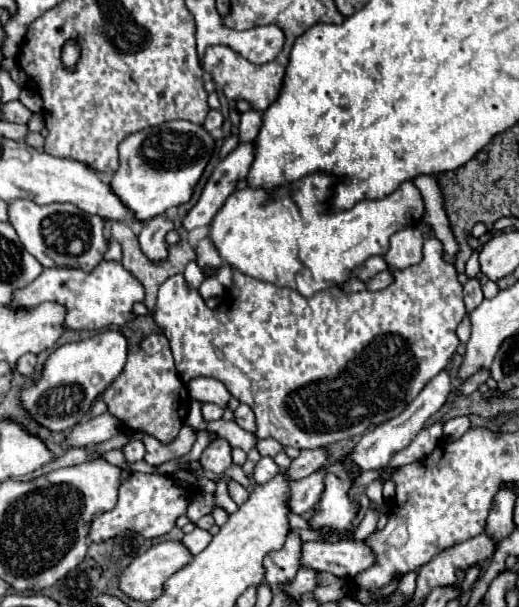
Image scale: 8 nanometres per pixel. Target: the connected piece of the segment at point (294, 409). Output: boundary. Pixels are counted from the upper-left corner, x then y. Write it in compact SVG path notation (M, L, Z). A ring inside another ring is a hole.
M427 238L425 246L423 246L421 264L415 264L413 268L405 268L405 270L393 270L391 274L393 274L393 282L379 292L365 290L365 292L345 294L339 288L327 288L325 292L317 292L317 296L305 298L299 292L293 292L291 288L281 288L281 286L275 286L275 284L269 284L263 280L253 280L251 276L245 276L243 272L235 270L235 288L231 292L229 302L225 302L225 306L221 306L221 308L209 308L205 304L205 300L201 298L201 294L195 288L187 286L183 274L175 274L169 280L165 280L165 284L161 284L161 288L159 288L153 320L171 344L175 368L177 368L177 374L181 376L183 382L189 382L197 376L209 376L209 378L223 382L227 386L227 390L239 402L249 404L253 408L255 418L257 418L257 432L255 432L257 438L275 438L283 446L293 446L299 450L321 448L321 446L329 446L329 444L345 440L345 438L359 436L371 424L381 424L381 422L387 422L387 420L399 416L409 406L409 402L425 388L425 384L447 366L449 358L455 354L455 350L459 346L457 326L465 316L463 286L457 282L455 266L445 264L441 260L441 242L435 238Z

